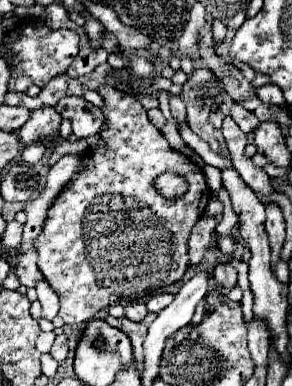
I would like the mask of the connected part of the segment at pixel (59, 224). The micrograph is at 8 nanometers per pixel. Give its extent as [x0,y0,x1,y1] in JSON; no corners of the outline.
[36,86,212,326]

